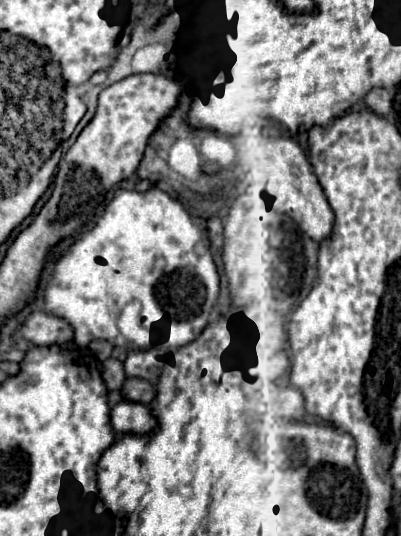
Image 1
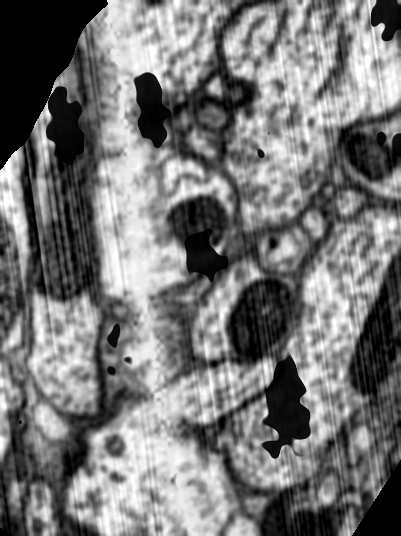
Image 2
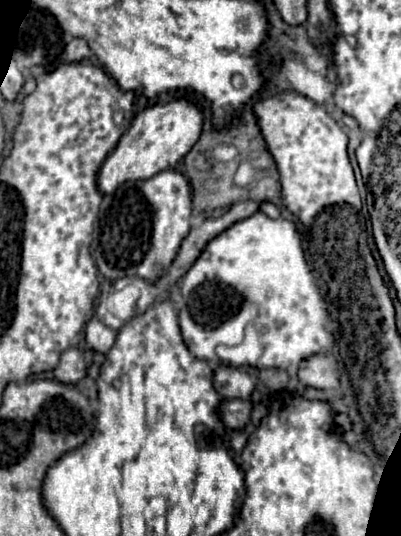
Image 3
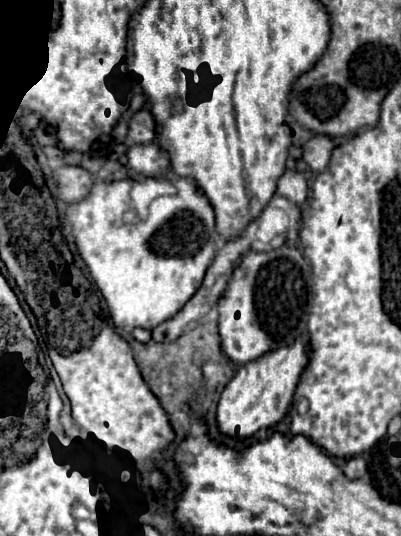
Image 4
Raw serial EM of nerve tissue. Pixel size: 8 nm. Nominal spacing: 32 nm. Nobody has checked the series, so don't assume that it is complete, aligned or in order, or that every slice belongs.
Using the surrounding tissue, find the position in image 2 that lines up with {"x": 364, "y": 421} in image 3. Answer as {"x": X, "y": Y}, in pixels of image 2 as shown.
{"x": 90, "y": 82}

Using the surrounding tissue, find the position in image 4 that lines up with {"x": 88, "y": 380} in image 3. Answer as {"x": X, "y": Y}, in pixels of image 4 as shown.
{"x": 296, "y": 142}

